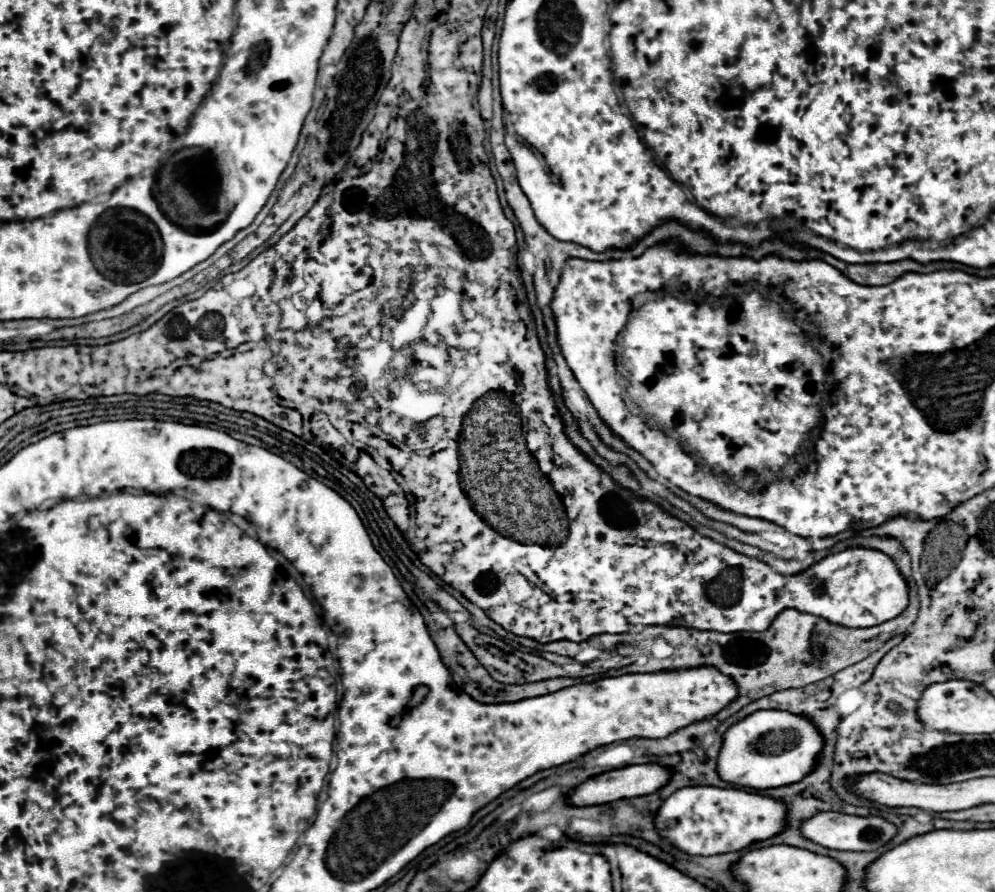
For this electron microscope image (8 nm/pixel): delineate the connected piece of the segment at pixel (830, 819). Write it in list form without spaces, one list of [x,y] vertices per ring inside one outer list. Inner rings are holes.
[[[822,811],[822,813],[816,813],[810,819],[802,821],[800,833],[804,835],[804,839],[814,841],[826,849],[874,851],[874,849],[886,845],[896,835],[896,827],[882,817],[856,817],[856,815],[836,813],[836,811]]]

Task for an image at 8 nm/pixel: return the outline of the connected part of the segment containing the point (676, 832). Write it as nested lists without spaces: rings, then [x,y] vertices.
[[[684,787],[664,799],[660,811],[656,811],[656,831],[672,847],[688,855],[716,855],[742,851],[750,843],[774,837],[784,829],[784,819],[784,803],[766,795],[744,789]]]

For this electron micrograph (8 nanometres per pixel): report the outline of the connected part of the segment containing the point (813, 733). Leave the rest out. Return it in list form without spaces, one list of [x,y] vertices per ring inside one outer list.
[[[756,711],[726,729],[716,761],[716,773],[726,783],[756,791],[790,785],[814,769],[822,743],[822,735],[802,715],[786,711]]]

